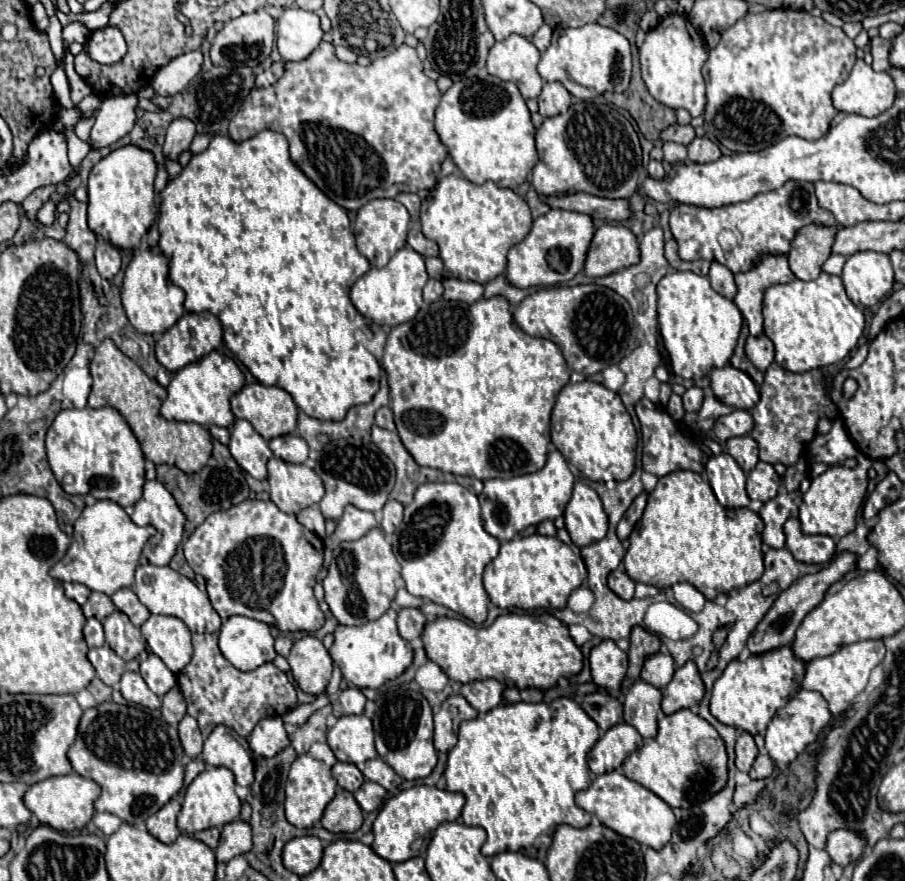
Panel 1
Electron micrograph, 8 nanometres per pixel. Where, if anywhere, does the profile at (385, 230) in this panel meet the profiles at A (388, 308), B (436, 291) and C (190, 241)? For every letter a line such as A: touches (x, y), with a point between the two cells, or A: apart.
A: touches (389, 259)
B: apart
C: touches (358, 248)

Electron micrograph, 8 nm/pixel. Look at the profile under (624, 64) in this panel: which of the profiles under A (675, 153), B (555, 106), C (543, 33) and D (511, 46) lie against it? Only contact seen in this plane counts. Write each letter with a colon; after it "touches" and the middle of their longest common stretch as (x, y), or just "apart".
A: apart
B: touches (562, 85)
C: touches (549, 43)
D: touches (538, 70)

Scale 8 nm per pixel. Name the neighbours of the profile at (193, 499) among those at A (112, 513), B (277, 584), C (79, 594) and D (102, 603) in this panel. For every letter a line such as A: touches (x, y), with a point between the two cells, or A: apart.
A: apart
B: touches (217, 511)
C: apart
D: apart

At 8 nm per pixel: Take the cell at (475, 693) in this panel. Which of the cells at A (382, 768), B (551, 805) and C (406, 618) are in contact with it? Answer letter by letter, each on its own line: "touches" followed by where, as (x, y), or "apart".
A: apart
B: touches (491, 709)
C: apart

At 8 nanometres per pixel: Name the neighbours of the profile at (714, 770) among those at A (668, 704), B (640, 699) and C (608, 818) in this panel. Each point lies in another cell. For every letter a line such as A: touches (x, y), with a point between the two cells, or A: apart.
A: touches (675, 711)
B: touches (657, 728)
C: touches (648, 789)

